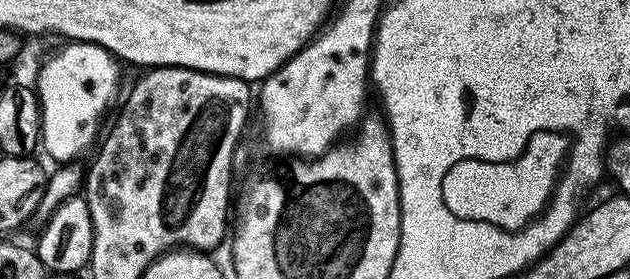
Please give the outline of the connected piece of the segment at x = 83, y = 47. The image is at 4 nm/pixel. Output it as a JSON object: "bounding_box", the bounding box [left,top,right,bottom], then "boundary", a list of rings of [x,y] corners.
{"bounding_box":[38,42,120,164],"boundary":[[[67,42],[42,68],[38,71],[38,106],[42,108],[42,137],[41,150],[47,151],[55,160],[55,164],[73,163],[90,146],[95,146],[98,135],[98,118],[106,111],[106,106],[114,99],[118,91],[118,67],[120,63],[109,51],[95,43]]]}

